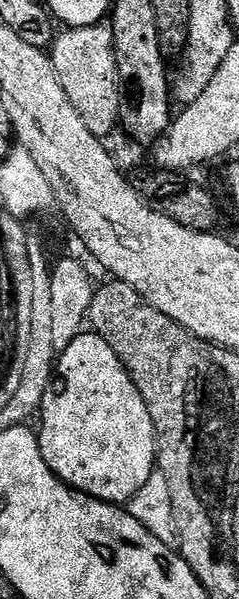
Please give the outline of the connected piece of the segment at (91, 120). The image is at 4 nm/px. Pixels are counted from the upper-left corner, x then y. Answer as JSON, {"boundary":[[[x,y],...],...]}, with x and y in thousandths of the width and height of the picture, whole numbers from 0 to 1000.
{"boundary":[[[431,38],[268,47],[234,60],[205,93],[238,132],[255,132],[255,145],[272,145],[272,159],[289,159],[289,172],[339,192],[356,212],[397,229],[448,232],[498,209],[498,120],[460,47]]]}

